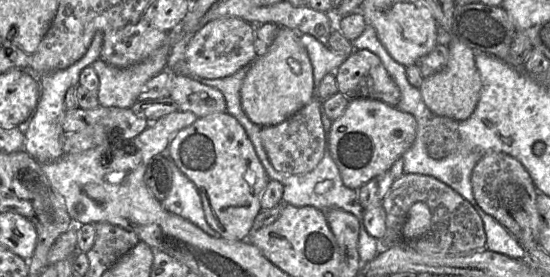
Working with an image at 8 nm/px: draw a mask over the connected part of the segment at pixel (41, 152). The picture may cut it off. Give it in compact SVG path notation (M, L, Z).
M97 32L86 54L79 61L66 69L39 76L40 97L33 115L24 126L24 150L40 164L56 161L64 154L62 148L64 136L62 122L66 111L64 106L65 94L70 87L79 85L79 77L82 70L99 59L102 44L103 33Z

